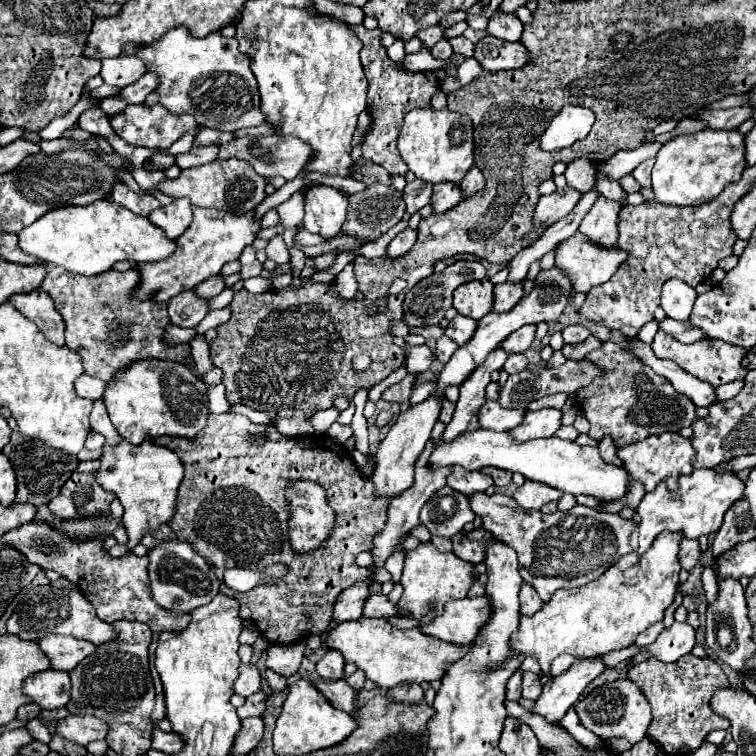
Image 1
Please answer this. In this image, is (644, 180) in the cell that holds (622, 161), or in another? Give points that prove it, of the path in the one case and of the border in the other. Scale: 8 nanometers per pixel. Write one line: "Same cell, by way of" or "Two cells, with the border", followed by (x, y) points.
Two cells, with the border (632, 174), (633, 170), (637, 168), (637, 166), (639, 166), (641, 162), (644, 162), (649, 158), (655, 158)

